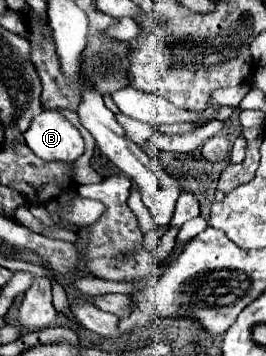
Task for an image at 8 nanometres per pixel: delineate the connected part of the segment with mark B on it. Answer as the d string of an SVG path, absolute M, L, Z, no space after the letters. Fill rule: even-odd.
M53 110L35 116L23 136L33 154L41 160L75 162L85 148L79 130Z

